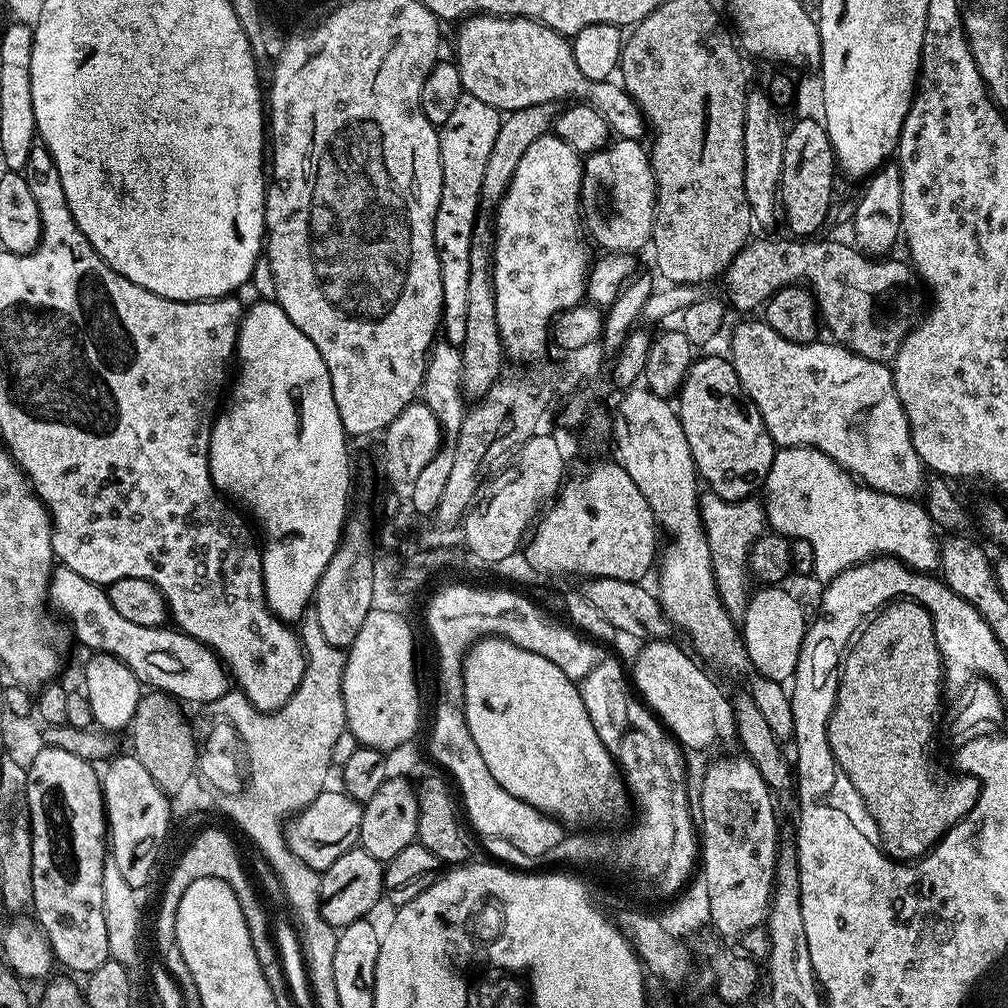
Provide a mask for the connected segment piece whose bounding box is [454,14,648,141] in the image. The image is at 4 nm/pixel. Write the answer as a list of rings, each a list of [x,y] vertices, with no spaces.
[[[473,14],[459,25],[456,32],[456,56],[454,62],[458,66],[458,74],[462,78],[465,93],[474,95],[479,101],[507,114],[514,110],[522,110],[526,106],[539,104],[556,104],[560,100],[573,98],[581,104],[588,104],[602,118],[606,118],[609,129],[619,139],[639,140],[648,132],[647,120],[640,105],[632,100],[632,95],[624,88],[623,83],[608,80],[591,80],[578,70],[578,62],[574,62],[574,50],[569,37],[555,32],[553,28],[546,28],[537,20],[530,20],[527,16],[490,16],[487,14]]]

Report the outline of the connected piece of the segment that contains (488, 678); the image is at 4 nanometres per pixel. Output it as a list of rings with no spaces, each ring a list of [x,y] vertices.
[[[503,635],[486,636],[476,641],[473,647],[470,647],[463,660],[462,692],[464,690],[464,704],[462,711],[464,714],[464,725],[468,728],[467,739],[471,747],[478,750],[482,762],[486,762],[486,770],[494,774],[494,782],[502,786],[503,790],[509,791],[514,798],[520,799],[524,803],[537,809],[544,816],[564,824],[588,824],[591,820],[600,820],[603,816],[612,816],[615,812],[620,812],[624,808],[624,781],[620,768],[617,765],[615,757],[608,752],[603,745],[602,739],[598,736],[598,731],[594,730],[594,725],[587,714],[586,706],[583,705],[583,699],[580,696],[580,689],[577,681],[571,680],[566,674],[550,662],[548,658],[541,654],[534,654],[527,646],[510,642]]]

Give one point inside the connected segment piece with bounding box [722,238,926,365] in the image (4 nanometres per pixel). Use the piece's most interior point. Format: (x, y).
(875, 303)

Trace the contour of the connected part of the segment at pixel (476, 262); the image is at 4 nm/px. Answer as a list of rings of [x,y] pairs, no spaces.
[[[480,214],[476,218],[473,236],[470,238],[470,286],[469,297],[467,299],[467,323],[466,323],[466,340],[459,347],[460,357],[462,358],[462,382],[460,391],[464,393],[469,401],[475,402],[480,400],[494,386],[494,382],[500,379],[506,353],[504,344],[500,340],[500,331],[498,330],[498,318],[496,317],[496,299],[492,289],[492,247],[496,244],[494,235],[494,220],[491,215],[485,216]]]

